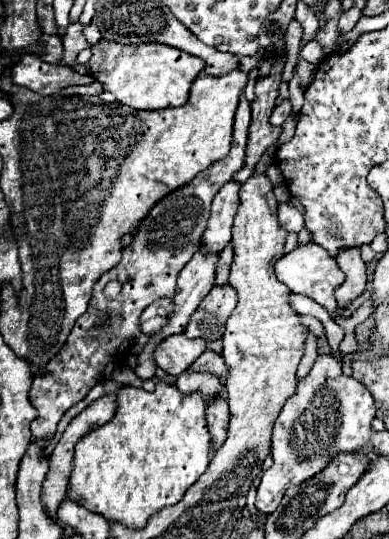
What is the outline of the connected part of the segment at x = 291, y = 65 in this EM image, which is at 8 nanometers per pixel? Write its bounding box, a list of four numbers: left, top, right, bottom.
[282,19,303,82]

